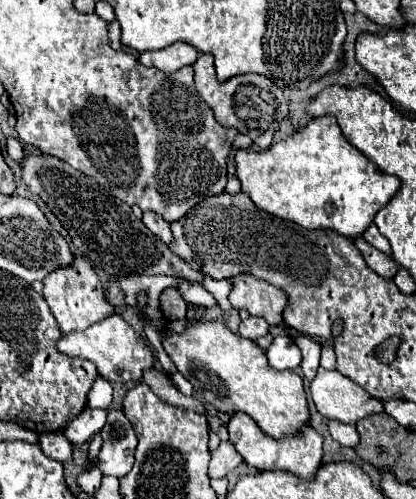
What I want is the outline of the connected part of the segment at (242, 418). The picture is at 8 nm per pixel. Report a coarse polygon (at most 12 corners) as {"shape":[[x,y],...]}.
{"shape":[[247,414],[227,422],[229,440],[257,470],[315,478],[323,440],[311,426],[275,440]]}

